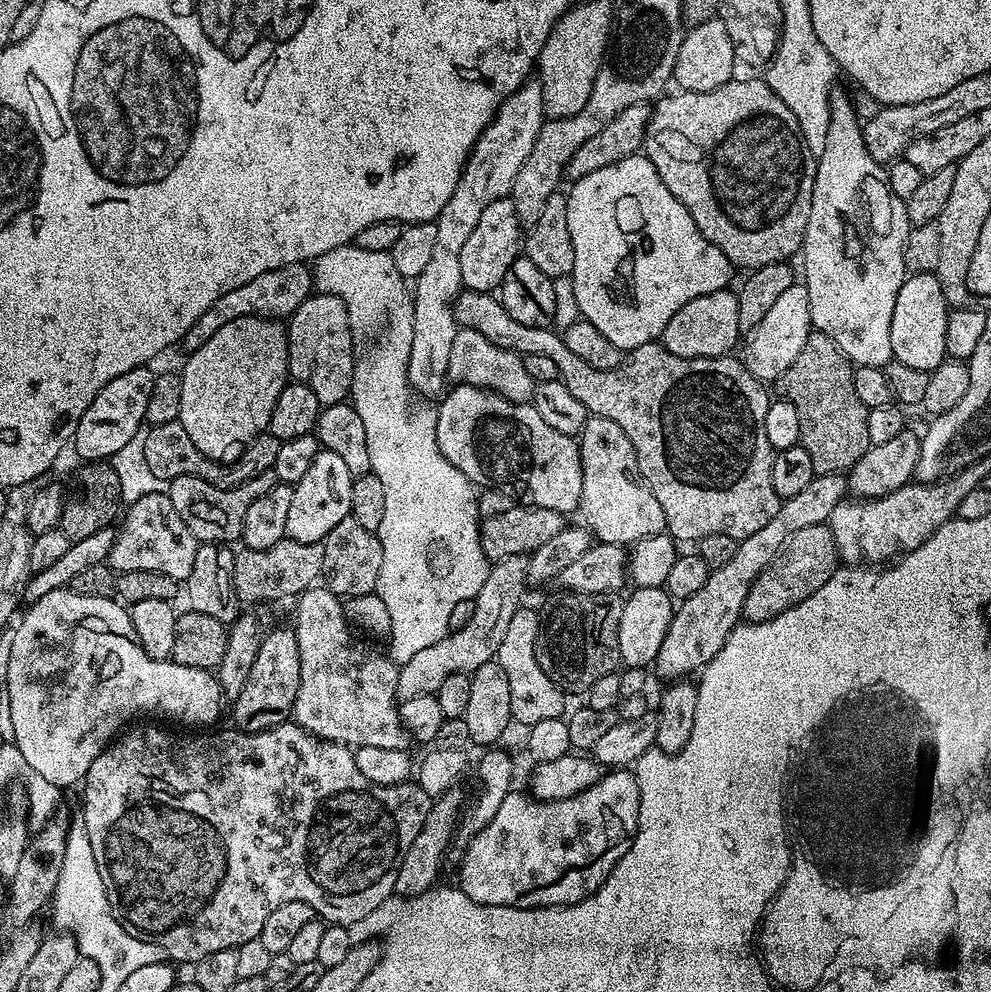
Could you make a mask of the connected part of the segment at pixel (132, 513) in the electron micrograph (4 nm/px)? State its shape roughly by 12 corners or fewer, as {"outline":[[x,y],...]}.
{"outline":[[167,491],[127,505],[106,561],[188,580],[198,541]]}

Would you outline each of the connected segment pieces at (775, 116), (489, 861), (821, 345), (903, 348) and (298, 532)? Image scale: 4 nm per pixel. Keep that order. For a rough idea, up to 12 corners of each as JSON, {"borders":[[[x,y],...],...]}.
{"borders":[[[760,78],[661,95],[643,155],[737,269],[804,246],[816,177]],[[638,782],[509,792],[467,841],[458,886],[486,906],[632,845]],[[813,331],[778,379],[814,470],[866,454],[854,368]],[[935,272],[909,275],[890,318],[892,359],[943,364],[948,299]],[[321,450],[292,485],[287,539],[323,542],[352,511],[353,479]]]}

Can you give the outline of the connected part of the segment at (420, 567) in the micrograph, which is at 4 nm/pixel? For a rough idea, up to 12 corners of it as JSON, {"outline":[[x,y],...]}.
{"outline":[[391,252],[316,257],[346,306],[350,400],[386,510],[376,595],[397,665],[442,642],[513,507],[412,410],[414,306]]}

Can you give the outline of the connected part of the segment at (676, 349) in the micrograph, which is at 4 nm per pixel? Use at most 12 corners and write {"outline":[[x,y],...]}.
{"outline":[[739,295],[686,302],[659,343],[678,358],[729,355]]}

